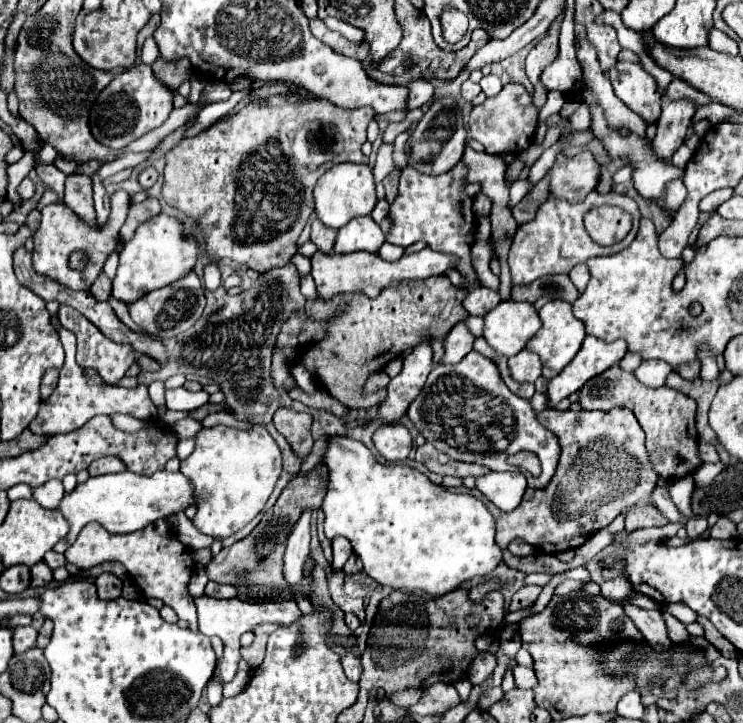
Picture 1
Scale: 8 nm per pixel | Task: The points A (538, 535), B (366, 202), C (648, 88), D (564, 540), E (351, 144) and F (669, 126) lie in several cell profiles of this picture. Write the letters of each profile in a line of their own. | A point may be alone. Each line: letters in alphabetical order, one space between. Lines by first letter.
A D
B
C
E
F

